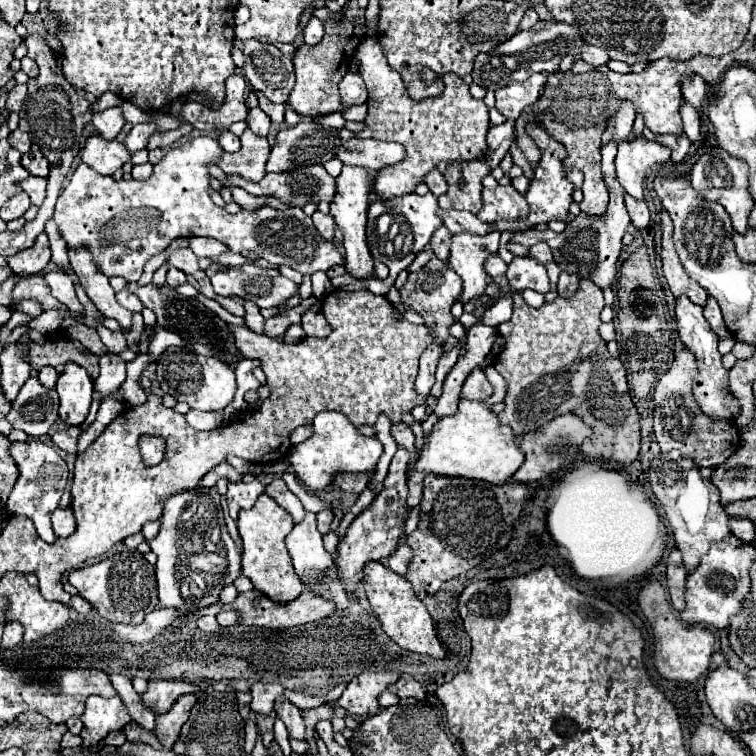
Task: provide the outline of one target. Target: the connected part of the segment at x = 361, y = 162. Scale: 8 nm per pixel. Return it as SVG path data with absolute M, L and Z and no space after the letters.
M352 138L344 142L338 158L350 166L364 166L368 170L382 170L394 166L406 158L406 148L398 142L382 142L382 140L362 140Z

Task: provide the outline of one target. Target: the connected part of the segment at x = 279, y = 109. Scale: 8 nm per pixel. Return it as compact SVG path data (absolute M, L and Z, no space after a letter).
M262 92L258 96L258 102L260 102L260 108L270 116L272 122L278 122L282 124L284 122L284 112L286 112L286 104L272 104Z

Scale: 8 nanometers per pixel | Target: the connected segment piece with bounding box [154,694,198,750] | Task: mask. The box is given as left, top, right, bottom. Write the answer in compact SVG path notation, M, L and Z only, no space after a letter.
M184 694L174 702L174 706L166 714L156 716L154 734L158 736L158 740L162 742L162 746L166 750L170 750L176 744L180 728L188 720L188 714L190 714L192 706L196 704L196 698L198 698L198 694Z

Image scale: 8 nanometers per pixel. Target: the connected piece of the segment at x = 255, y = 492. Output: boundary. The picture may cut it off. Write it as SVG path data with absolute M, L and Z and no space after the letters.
M256 478L254 482L250 484L244 484L244 482L238 482L238 484L228 484L228 508L230 508L230 516L236 520L238 516L238 510L240 508L252 508L254 502L258 500L260 494L264 494L264 484Z

